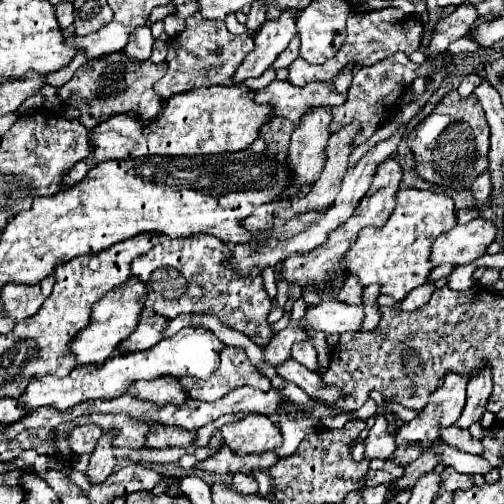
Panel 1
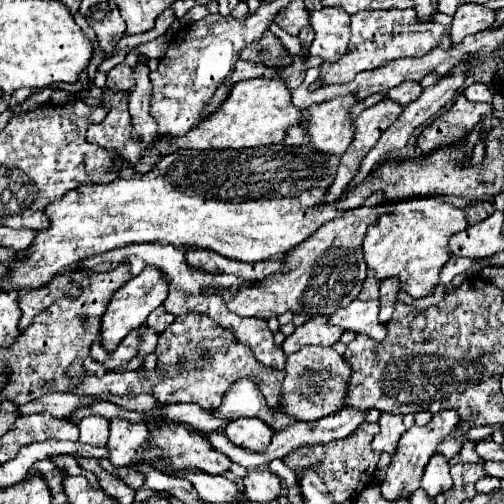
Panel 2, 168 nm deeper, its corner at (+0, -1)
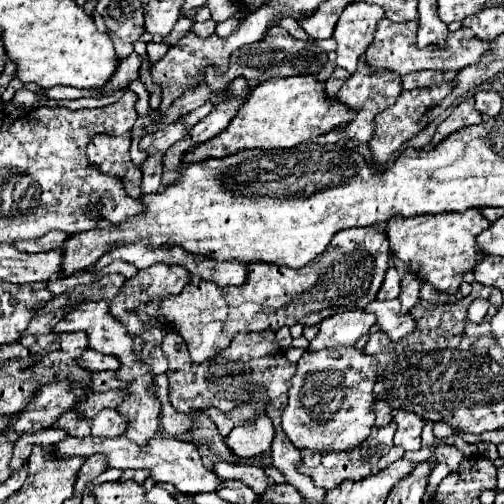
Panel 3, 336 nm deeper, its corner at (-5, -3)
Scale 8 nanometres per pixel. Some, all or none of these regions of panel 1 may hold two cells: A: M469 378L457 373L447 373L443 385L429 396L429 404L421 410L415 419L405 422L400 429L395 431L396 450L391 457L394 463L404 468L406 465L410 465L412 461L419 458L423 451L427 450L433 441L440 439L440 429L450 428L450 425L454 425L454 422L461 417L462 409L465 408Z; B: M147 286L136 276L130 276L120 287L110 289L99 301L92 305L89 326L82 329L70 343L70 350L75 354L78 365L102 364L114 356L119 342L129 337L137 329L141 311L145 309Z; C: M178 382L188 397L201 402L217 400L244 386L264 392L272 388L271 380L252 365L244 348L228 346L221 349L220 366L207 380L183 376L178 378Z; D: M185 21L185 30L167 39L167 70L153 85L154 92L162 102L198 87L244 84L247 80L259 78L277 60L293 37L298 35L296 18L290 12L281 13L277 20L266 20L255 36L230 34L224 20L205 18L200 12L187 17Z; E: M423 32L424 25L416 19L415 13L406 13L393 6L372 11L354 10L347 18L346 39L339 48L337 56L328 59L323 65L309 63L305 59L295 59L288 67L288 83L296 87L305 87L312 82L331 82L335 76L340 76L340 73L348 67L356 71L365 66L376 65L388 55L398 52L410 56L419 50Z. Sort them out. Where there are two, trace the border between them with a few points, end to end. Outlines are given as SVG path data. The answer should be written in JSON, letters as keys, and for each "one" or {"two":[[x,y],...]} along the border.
{"A":"one","B":"one","C":"one","D":{"two":[[254,36],[252,49],[236,67],[230,77],[230,82]]},"E":"one"}

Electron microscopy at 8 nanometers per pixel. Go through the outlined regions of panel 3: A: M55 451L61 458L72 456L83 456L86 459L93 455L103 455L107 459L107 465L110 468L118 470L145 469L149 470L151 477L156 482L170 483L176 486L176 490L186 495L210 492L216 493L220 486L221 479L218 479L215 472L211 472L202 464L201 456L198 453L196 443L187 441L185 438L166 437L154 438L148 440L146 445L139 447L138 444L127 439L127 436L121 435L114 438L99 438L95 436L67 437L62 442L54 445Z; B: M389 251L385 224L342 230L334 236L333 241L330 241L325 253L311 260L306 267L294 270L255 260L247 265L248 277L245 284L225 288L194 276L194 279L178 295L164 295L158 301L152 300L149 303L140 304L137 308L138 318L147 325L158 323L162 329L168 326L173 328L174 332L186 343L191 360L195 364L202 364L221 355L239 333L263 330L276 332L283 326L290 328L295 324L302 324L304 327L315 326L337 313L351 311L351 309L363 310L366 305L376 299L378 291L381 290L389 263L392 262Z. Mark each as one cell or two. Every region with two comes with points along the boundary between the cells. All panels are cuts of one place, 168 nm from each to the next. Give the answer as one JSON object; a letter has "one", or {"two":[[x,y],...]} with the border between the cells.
{"A":"one","B":"one"}

